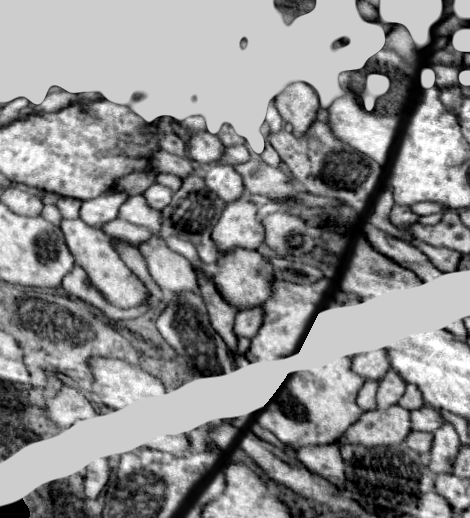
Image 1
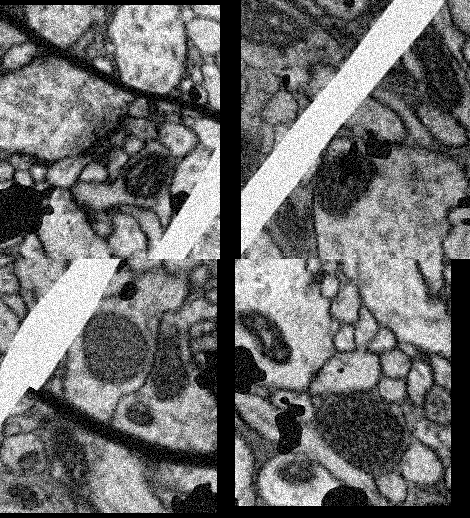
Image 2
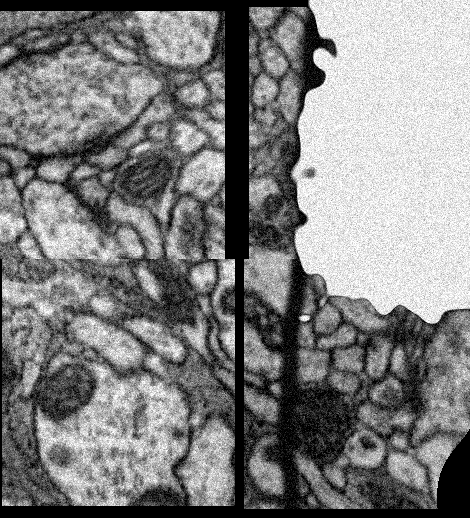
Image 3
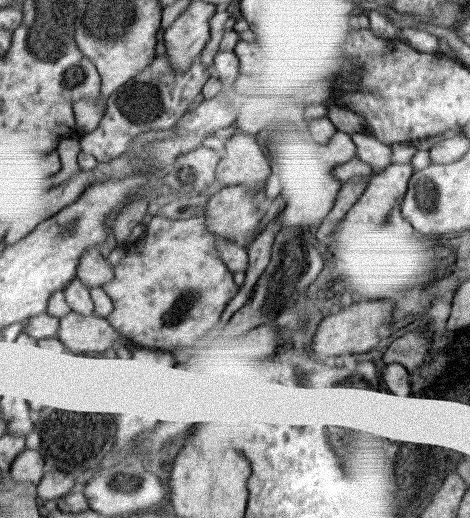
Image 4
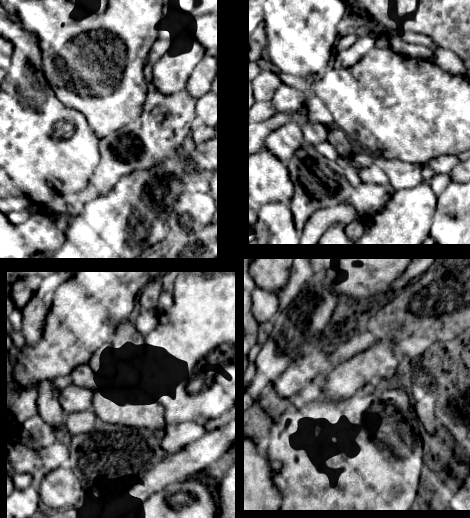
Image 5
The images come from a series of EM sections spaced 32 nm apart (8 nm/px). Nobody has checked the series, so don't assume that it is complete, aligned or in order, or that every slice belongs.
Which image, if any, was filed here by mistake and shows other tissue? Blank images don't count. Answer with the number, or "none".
none

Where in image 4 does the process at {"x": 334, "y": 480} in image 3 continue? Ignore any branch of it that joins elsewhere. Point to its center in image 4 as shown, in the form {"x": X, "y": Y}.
{"x": 54, "y": 484}

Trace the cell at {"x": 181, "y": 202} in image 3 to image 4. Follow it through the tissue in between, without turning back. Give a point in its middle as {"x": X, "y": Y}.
{"x": 231, "y": 214}

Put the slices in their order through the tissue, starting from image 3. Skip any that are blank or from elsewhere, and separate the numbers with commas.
3, 5, 2, 1, 4

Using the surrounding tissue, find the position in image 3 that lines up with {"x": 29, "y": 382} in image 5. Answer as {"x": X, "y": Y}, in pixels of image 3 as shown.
{"x": 401, "y": 344}

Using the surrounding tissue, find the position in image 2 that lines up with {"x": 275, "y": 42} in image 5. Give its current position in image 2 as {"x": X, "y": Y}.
{"x": 174, "y": 60}

